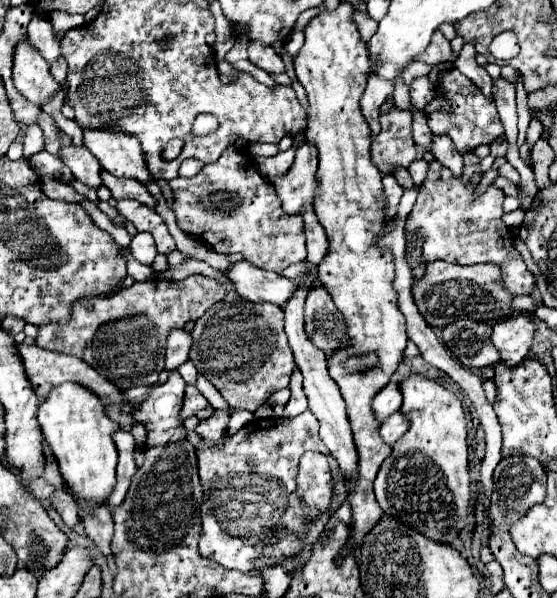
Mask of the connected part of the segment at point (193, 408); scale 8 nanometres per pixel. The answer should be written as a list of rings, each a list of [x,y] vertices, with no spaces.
[[[186,385],[186,391],[184,391],[184,405],[182,405],[182,411],[180,411],[180,419],[186,419],[186,417],[196,415],[196,411],[204,409],[206,405],[208,405],[206,397],[204,397],[194,385]]]

